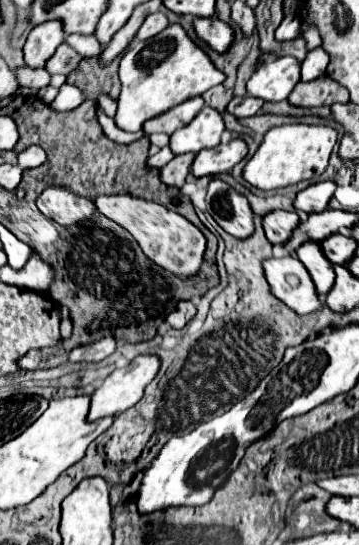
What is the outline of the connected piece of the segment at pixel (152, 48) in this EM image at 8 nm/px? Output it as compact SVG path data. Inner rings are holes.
M169 25L149 41L137 41L119 65L121 93L115 113L115 125L123 131L141 131L143 123L169 111L183 101L203 95L207 89L225 81L225 75L215 69L205 51L201 51L183 31L181 25Z

